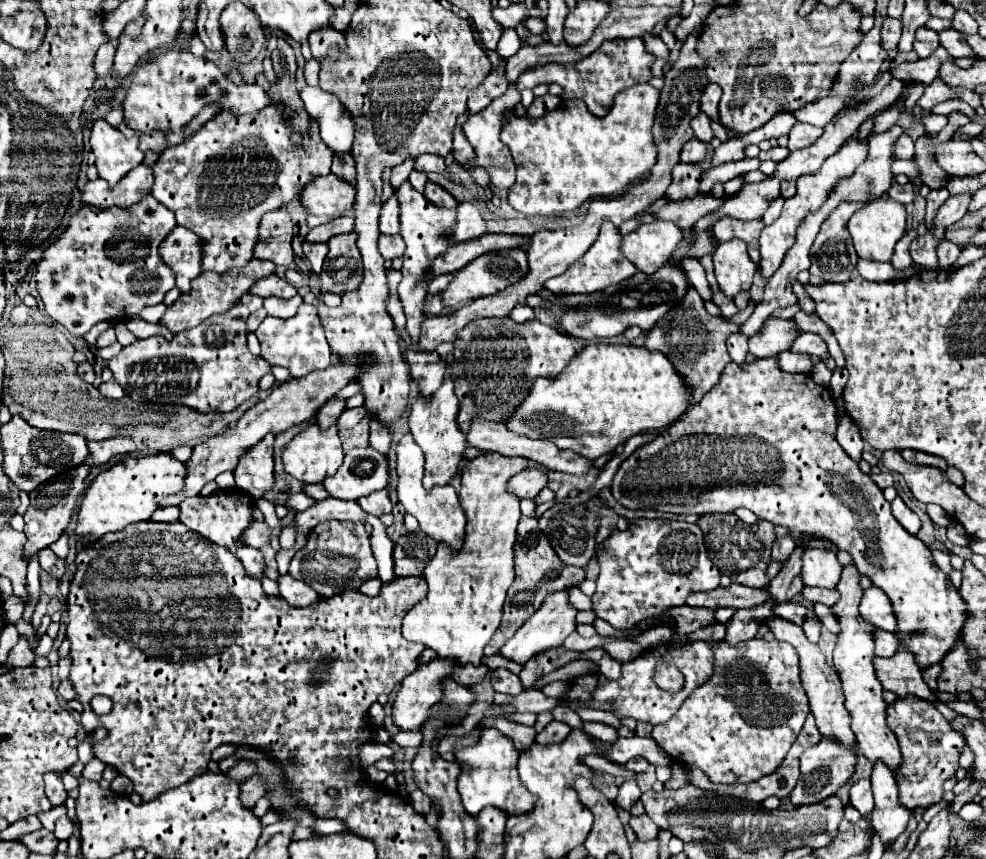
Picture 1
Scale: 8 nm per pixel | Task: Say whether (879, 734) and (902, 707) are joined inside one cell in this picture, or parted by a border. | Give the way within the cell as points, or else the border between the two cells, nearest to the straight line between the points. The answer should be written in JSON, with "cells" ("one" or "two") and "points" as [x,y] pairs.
{"cells":"two","points":[[888,703],[886,725],[897,737],[902,756],[901,765],[895,772]]}

